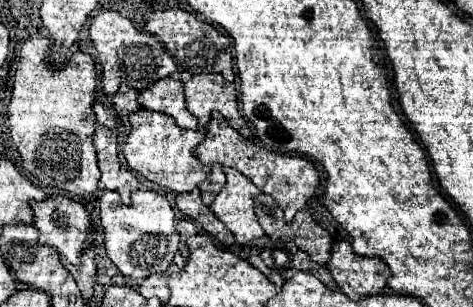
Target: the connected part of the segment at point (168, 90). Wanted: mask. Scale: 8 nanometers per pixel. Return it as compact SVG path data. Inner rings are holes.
M162 78L162 80L154 82L152 86L140 90L138 104L146 110L166 112L182 128L190 128L190 130L198 128L198 120L186 108L182 82L178 82L174 78Z

